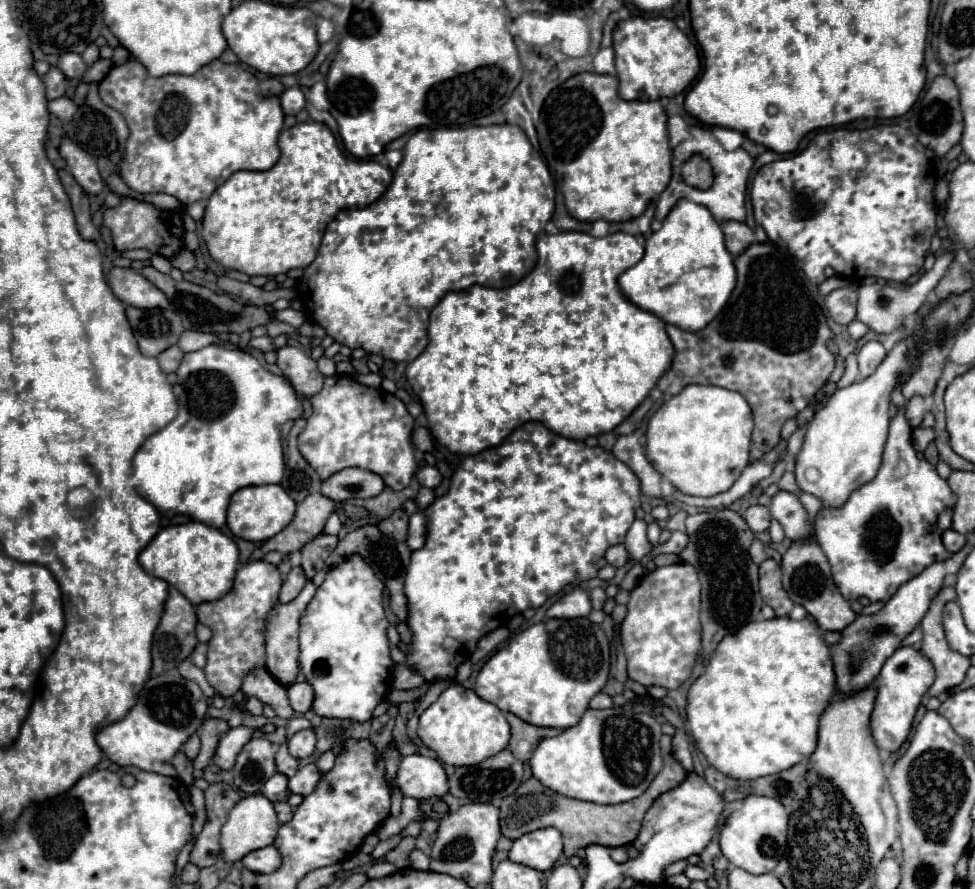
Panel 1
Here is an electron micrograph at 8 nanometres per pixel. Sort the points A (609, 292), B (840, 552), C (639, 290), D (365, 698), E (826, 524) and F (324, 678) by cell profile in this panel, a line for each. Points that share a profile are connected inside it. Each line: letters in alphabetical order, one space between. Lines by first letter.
A
B E
C
D F

